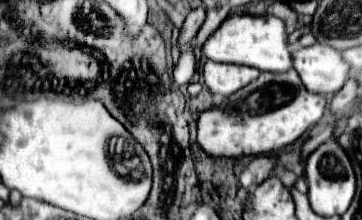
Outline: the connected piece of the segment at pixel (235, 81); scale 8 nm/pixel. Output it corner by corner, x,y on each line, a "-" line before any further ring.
207,61
203,65
203,83
211,93
225,97
239,91
239,87
245,87
247,83
251,83
251,79
255,79
259,73
261,71
255,67

